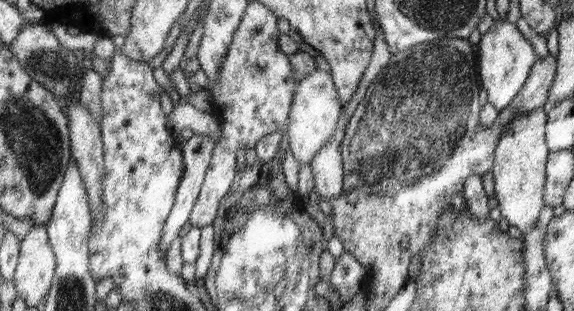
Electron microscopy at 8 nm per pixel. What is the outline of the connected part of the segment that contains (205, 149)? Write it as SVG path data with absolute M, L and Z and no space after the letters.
M194 134L184 143L185 173L178 188L175 206L163 228L161 255L165 255L172 241L180 236L182 227L189 221L209 169L214 146L216 146L216 140L211 136L198 134Z

